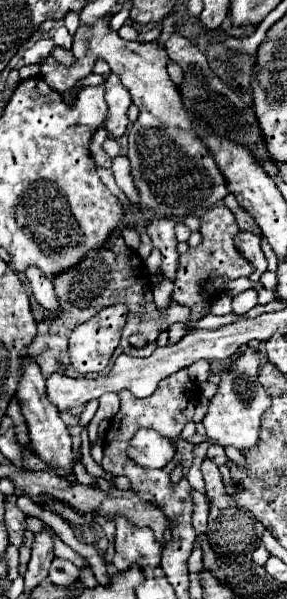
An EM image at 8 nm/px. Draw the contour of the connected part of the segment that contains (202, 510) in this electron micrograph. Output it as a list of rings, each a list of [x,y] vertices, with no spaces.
[[[193,490],[193,498],[195,498],[195,512],[193,512],[193,526],[195,526],[195,532],[201,534],[207,530],[207,514],[209,514],[209,506],[207,506],[207,500],[201,492]]]

